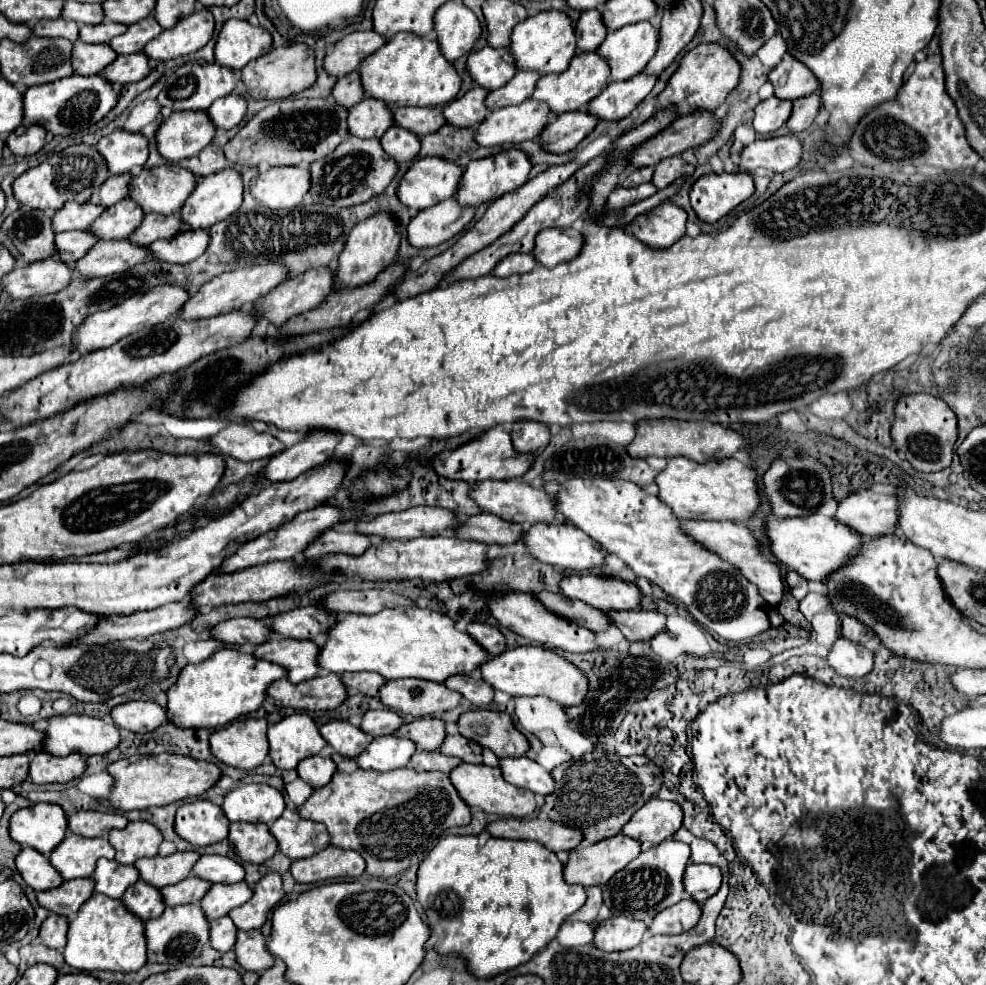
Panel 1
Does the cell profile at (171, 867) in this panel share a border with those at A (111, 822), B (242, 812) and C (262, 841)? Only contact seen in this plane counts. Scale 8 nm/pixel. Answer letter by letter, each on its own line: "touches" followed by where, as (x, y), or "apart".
A: apart
B: apart
C: apart

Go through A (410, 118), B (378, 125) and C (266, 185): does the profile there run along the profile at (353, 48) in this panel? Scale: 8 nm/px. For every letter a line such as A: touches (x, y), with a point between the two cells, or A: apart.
A: apart
B: apart
C: apart

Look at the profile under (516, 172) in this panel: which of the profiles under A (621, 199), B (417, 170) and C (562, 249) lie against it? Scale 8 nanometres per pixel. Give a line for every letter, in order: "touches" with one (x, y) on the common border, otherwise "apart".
A: apart
B: touches (458, 183)
C: apart

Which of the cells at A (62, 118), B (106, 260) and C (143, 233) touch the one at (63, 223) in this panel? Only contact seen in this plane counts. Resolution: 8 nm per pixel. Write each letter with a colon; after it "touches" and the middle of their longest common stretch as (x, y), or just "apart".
A: apart
B: apart
C: apart

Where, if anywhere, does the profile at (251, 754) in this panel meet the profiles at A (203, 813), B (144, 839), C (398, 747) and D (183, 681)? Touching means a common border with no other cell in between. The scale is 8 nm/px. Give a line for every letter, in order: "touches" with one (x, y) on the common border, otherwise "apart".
A: apart
B: apart
C: apart
D: touches (231, 722)

